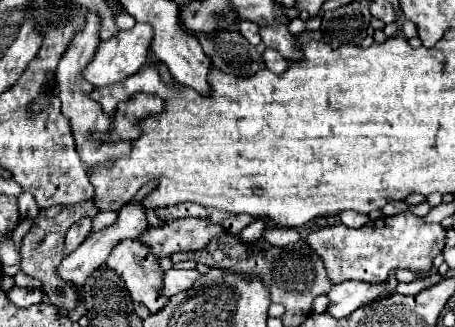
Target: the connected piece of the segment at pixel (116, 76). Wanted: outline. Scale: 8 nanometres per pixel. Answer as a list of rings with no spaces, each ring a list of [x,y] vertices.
[[[136,24],[132,30],[118,32],[110,40],[100,42],[94,58],[82,70],[82,78],[86,78],[86,82],[90,82],[94,88],[122,82],[124,78],[132,76],[146,64],[146,52],[150,48],[150,40],[152,40],[152,28],[148,24]]]

